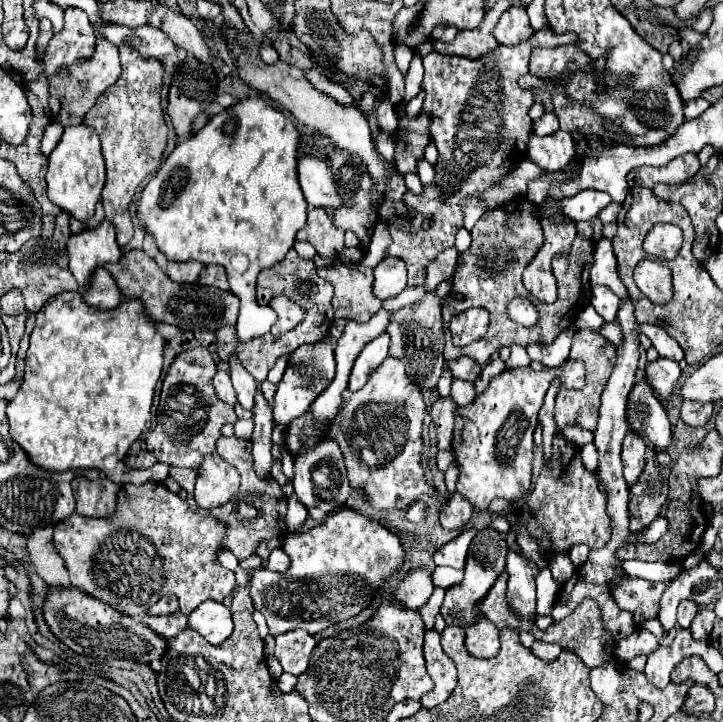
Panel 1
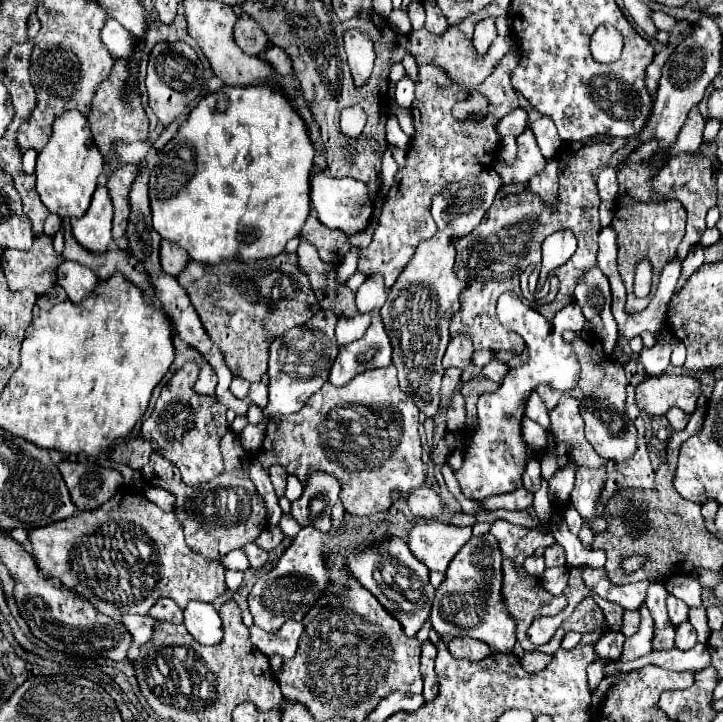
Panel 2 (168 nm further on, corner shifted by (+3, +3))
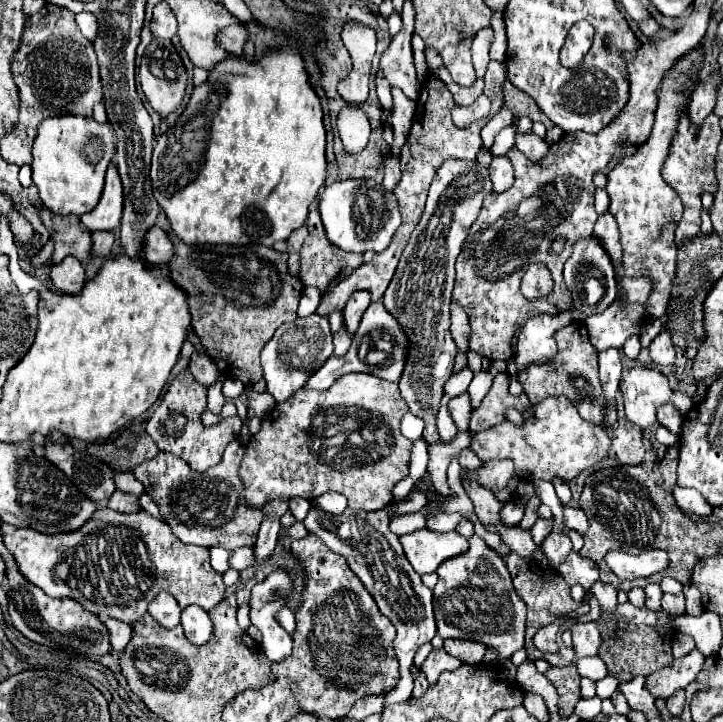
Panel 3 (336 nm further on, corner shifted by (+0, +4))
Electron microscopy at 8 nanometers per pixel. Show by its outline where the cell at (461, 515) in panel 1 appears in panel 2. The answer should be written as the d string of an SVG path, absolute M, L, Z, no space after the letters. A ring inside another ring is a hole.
M424 486L424 488L418 488L416 492L412 492L408 496L408 506L410 506L412 514L422 520L438 518L444 514L444 508L446 508L444 502L440 500L438 492L432 490L430 486Z

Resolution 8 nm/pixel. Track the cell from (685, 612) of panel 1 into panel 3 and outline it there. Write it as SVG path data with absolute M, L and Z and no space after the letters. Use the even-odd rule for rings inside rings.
M665 593L663 599L661 599L661 609L669 615L683 615L685 613L685 597L683 593L679 595L671 595L671 593Z

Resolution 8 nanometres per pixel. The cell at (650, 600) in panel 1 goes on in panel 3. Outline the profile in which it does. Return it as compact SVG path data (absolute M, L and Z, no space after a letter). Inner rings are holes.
M571 551L571 555L565 559L565 563L559 565L557 571L569 585L581 585L585 591L589 591L589 587L599 579L597 565L591 559L583 559L575 551Z

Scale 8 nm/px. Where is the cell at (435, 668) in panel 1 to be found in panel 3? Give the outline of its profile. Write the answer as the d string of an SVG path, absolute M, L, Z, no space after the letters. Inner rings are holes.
M433 649L429 653L429 657L425 659L425 663L421 665L421 671L427 675L429 685L433 685L433 683L437 683L437 677L443 671L455 671L459 665L461 665L461 661L447 655L443 649Z

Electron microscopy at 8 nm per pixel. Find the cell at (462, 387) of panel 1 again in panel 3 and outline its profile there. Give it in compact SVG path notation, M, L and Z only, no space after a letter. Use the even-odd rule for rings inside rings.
M461 393L449 401L449 413L457 425L459 431L469 431L469 415L471 415L471 405L469 405L469 395Z

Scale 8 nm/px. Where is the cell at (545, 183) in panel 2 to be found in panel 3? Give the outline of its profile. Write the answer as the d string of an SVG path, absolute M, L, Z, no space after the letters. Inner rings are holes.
M531 131L529 133L517 133L515 135L515 147L525 155L529 157L531 161L539 161L543 159L543 155L547 155L547 143L533 135Z

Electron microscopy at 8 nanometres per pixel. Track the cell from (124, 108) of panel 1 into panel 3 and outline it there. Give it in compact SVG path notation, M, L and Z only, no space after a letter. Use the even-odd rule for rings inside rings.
M93 231L91 237L93 237L93 243L91 243L91 249L93 249L91 259L95 259L95 257L107 257L111 253L113 243L115 243L113 233L109 233L109 231L97 231L95 233Z

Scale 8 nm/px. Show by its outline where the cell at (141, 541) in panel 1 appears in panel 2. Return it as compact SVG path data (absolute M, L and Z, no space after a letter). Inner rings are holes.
M114 496L96 512L78 512L72 518L52 522L42 528L34 528L28 532L30 542L34 546L34 558L44 576L54 576L62 580L68 588L74 588L86 600L92 600L98 612L120 620L124 614L148 614L150 606L160 598L172 598L182 610L190 600L214 602L222 596L226 588L224 566L212 564L212 560L204 560L200 554L192 552L184 542L184 530L174 512L164 512L146 496L136 496L130 500L122 500L130 496Z

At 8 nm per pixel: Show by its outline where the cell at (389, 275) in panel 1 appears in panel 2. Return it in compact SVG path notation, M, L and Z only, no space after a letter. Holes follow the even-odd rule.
M374 274L374 276L368 276L366 282L358 288L356 306L364 314L364 312L370 312L370 310L382 308L386 298L388 298L388 290L384 286L384 276Z

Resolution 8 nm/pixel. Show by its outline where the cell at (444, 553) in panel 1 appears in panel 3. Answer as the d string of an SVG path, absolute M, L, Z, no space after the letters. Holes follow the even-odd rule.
M427 529L413 531L409 535L399 537L399 543L405 551L405 557L413 565L419 575L433 573L437 567L451 557L463 555L469 547L467 539L459 533L435 533Z

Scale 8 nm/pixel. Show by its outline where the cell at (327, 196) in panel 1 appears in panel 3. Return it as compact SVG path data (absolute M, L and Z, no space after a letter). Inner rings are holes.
M345 179L325 187L319 209L327 239L339 249L351 253L383 251L401 225L397 197L391 191L385 191L385 187L377 185L373 179Z

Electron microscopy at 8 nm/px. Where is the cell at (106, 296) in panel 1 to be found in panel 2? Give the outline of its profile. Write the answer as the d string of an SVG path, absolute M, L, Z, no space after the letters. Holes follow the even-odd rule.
M64 260L58 266L56 276L58 276L58 284L66 290L68 298L74 304L82 302L86 296L92 296L98 286L98 278L90 268L84 268L82 264L68 262L68 260Z

